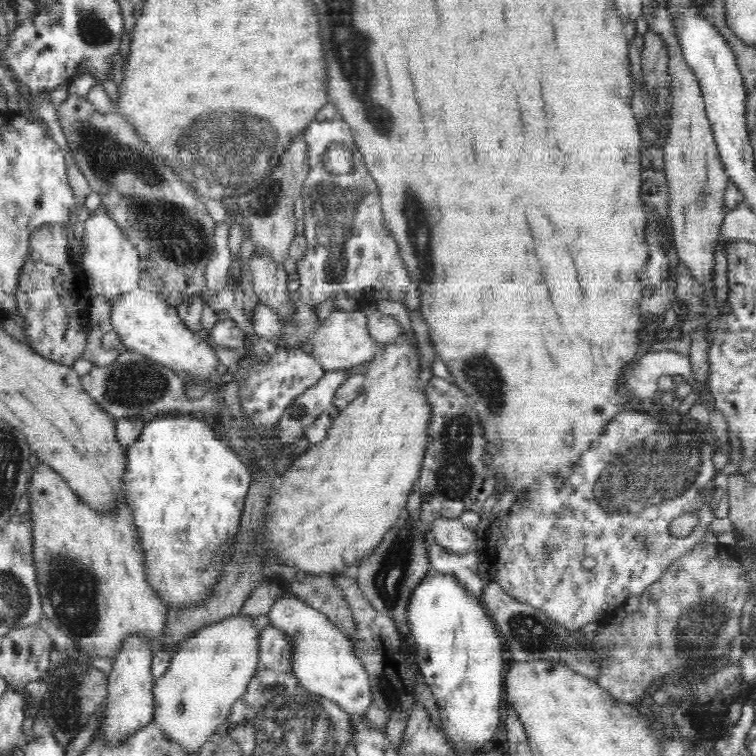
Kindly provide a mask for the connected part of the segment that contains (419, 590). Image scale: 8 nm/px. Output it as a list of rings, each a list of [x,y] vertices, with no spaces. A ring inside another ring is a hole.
[[[426,574],[414,589],[409,603],[408,625],[412,639],[416,641],[416,663],[424,682],[438,703],[439,717],[444,732],[454,750],[470,754],[468,750],[482,748],[498,730],[502,698],[502,670],[504,653],[500,636],[481,601],[468,595],[451,574]]]

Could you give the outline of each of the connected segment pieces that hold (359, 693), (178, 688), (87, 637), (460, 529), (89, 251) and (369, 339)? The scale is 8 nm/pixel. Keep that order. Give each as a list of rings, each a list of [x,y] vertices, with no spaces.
[[[288,591],[284,593],[282,598],[278,598],[271,610],[267,614],[270,619],[270,630],[290,635],[290,639],[294,644],[294,675],[298,679],[298,683],[310,693],[326,697],[328,700],[336,701],[344,711],[349,712],[353,716],[358,714],[362,716],[368,710],[368,706],[372,704],[372,689],[370,689],[370,676],[366,672],[365,666],[355,655],[352,640],[346,634],[336,629],[324,615],[315,608],[305,604],[304,601],[292,596]]]
[[[234,614],[217,624],[206,626],[190,635],[179,644],[177,654],[172,657],[170,666],[165,673],[156,680],[153,688],[154,713],[153,718],[158,721],[159,728],[168,739],[185,745],[185,752],[198,755],[200,747],[216,734],[220,725],[228,722],[228,715],[233,704],[246,692],[248,684],[259,668],[259,649],[262,633],[254,627],[253,619],[247,615]]]
[[[38,464],[38,466],[34,468],[34,474],[32,474],[32,480],[29,480],[27,491],[30,506],[30,531],[31,536],[33,536],[33,566],[35,567],[35,580],[38,582],[43,615],[72,640],[76,649],[82,652],[82,655],[90,656],[91,659],[95,660],[97,657],[116,659],[119,648],[126,640],[126,636],[139,635],[139,633],[142,633],[142,635],[149,636],[153,642],[157,642],[162,632],[164,632],[164,626],[166,626],[166,620],[168,620],[168,608],[166,608],[166,604],[162,603],[162,599],[160,599],[158,593],[150,588],[150,582],[146,579],[145,567],[143,567],[142,563],[143,552],[138,545],[139,535],[137,528],[135,528],[134,517],[130,514],[130,508],[128,508],[126,504],[118,502],[112,512],[96,512],[94,508],[86,506],[86,504],[70,490],[68,482],[66,482],[58,472],[54,472],[50,466],[46,466],[46,464]]]
[[[440,517],[432,523],[428,540],[435,541],[450,552],[466,554],[475,550],[479,539],[475,531],[468,529],[458,519]]]
[[[104,208],[96,209],[85,221],[84,253],[79,257],[82,284],[91,296],[101,296],[112,304],[118,295],[136,289],[141,277],[141,256],[133,242]]]
[[[341,309],[331,312],[319,324],[310,341],[313,344],[313,357],[327,371],[349,369],[351,366],[365,363],[374,356],[379,343],[369,333],[367,316],[362,310],[347,312]]]

